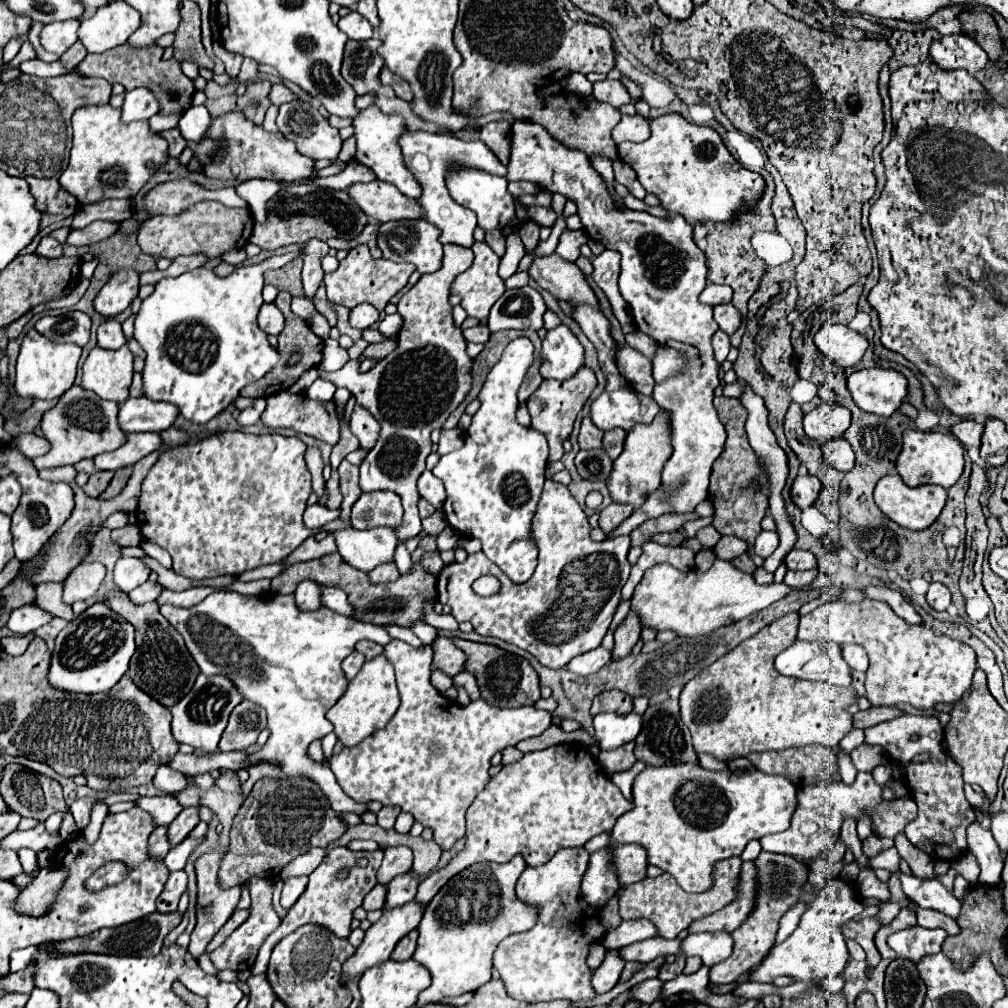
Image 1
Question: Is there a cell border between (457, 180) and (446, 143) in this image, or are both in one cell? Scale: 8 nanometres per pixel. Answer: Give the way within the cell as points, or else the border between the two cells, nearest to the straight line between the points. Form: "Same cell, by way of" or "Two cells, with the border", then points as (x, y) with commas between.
Two cells, with the border (466, 207), (456, 203), (452, 196), (449, 196), (447, 186), (449, 172), (452, 172), (455, 168), (483, 171)

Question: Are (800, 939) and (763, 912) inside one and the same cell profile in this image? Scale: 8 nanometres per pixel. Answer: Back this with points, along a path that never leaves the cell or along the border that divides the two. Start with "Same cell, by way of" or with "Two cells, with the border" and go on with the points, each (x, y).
Two cells, with the border (749, 972), (756, 965), (759, 965), (762, 959), (767, 957), (771, 948), (777, 943)

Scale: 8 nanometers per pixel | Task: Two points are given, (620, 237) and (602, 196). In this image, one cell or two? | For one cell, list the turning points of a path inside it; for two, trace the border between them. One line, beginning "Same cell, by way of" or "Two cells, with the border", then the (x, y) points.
Same cell, by way of (605, 219)

